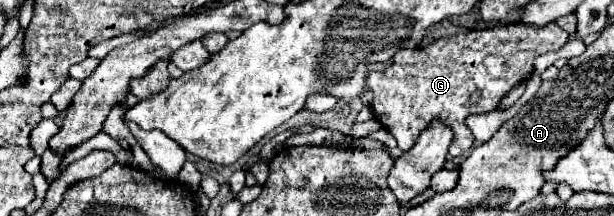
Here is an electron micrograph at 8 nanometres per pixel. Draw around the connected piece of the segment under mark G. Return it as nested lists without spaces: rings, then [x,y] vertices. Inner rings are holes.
[[[513,23],[443,37],[425,49],[401,49],[385,71],[369,73],[367,77],[373,91],[373,113],[377,121],[393,133],[401,151],[411,149],[421,129],[425,129],[431,119],[439,117],[455,135],[449,155],[463,157],[475,141],[465,125],[465,117],[493,111],[513,85],[531,77],[535,57],[559,51],[567,39],[569,35],[557,23],[545,27]],[[475,91],[481,91],[481,101],[471,105],[469,95]]]

